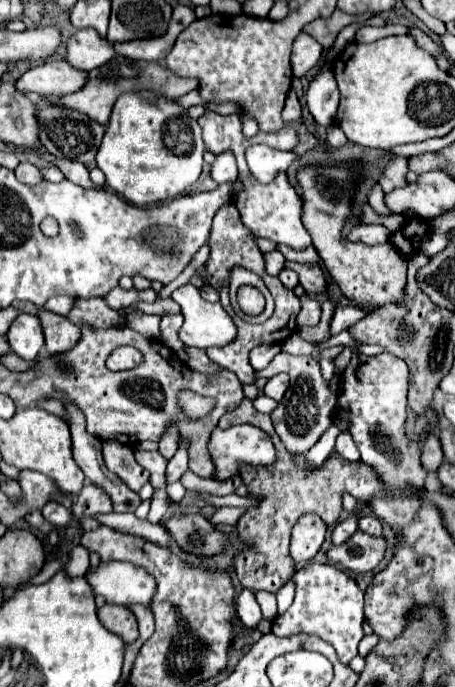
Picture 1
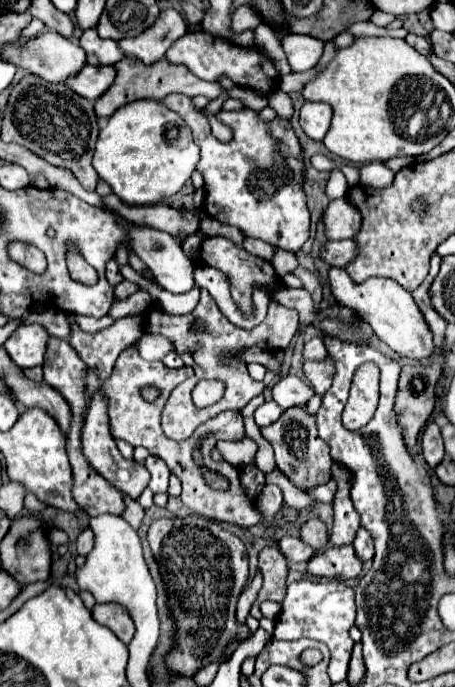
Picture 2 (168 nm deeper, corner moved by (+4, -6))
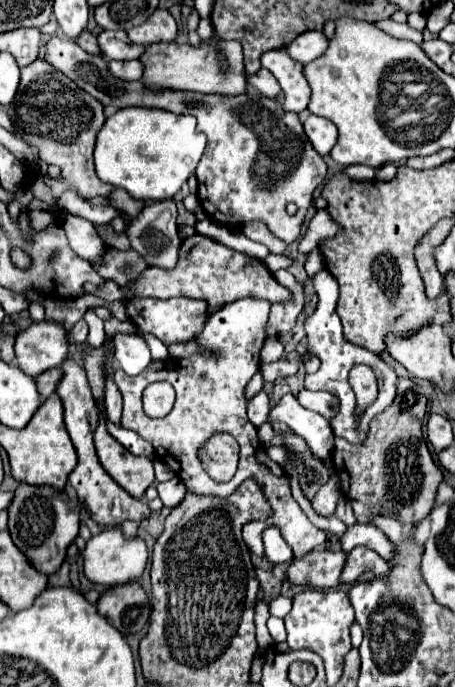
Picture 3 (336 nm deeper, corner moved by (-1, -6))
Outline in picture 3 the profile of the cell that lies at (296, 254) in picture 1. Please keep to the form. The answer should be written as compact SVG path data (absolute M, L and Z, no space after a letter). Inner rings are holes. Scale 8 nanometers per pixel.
M314 249L314 251L308 253L306 263L304 263L304 269L306 269L308 277L312 277L316 271L322 271L324 269L324 255L320 255L320 249Z

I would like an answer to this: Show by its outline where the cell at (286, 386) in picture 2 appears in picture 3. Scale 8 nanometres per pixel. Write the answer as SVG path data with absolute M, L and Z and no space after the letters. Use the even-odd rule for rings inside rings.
M304 389L298 395L298 403L304 409L322 415L326 421L330 421L338 411L338 399L332 393L326 393L326 391L306 391Z

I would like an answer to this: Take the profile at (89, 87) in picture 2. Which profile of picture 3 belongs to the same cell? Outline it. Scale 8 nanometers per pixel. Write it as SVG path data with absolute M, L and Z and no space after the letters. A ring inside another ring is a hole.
M110 61L110 71L118 77L118 79L128 79L128 81L136 81L142 77L142 63L136 61Z

